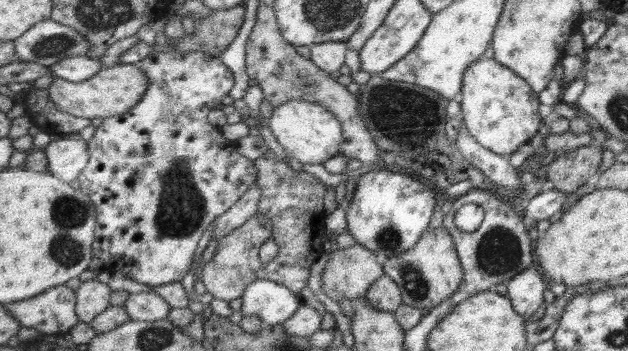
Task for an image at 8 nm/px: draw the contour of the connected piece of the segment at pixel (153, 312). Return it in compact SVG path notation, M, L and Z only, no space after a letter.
M135 293L123 305L129 319L137 321L165 320L167 313L172 310L169 303L157 293Z

